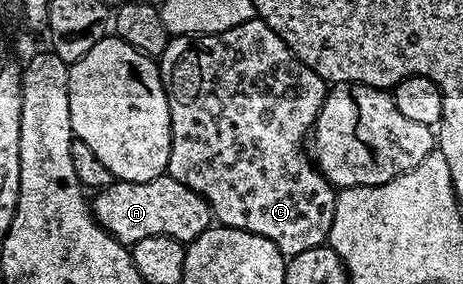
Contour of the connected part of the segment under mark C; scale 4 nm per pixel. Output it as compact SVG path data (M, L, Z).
M258 19L242 21L237 27L226 29L220 33L172 36L167 42L163 56L158 58L157 64L159 73L163 77L163 90L171 112L171 146L169 147L166 176L177 179L177 183L185 183L185 187L189 187L197 195L201 195L208 207L211 208L212 218L218 224L227 225L231 229L249 231L253 235L261 235L265 239L269 239L283 252L284 258L290 259L301 255L301 251L309 251L318 245L327 245L327 236L333 227L337 190L315 168L312 158L305 152L305 142L312 132L323 101L327 98L328 82L324 81L322 77L318 77L306 63L299 60L294 51L281 40L278 33L272 31L264 21Z

